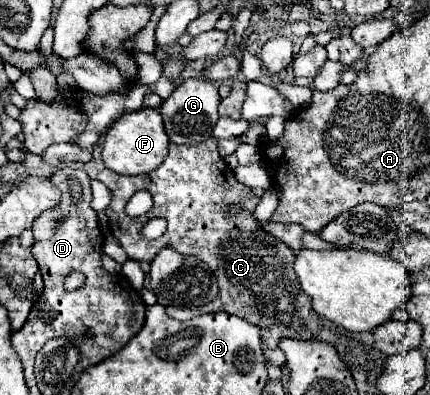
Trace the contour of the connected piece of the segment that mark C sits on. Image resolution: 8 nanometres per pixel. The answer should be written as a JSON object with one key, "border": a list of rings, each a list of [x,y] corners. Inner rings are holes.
{"border":[[[207,138],[197,146],[171,144],[165,162],[151,174],[131,178],[115,174],[113,170],[103,170],[97,180],[103,182],[111,192],[111,204],[105,210],[109,228],[129,258],[151,262],[163,246],[171,246],[179,254],[195,256],[213,268],[219,282],[219,296],[201,310],[169,316],[175,316],[177,320],[189,320],[209,312],[235,314],[259,326],[263,360],[265,364],[273,364],[277,368],[283,366],[283,354],[277,348],[281,338],[311,340],[321,330],[321,318],[311,308],[311,298],[307,298],[307,294],[303,294],[303,290],[299,290],[295,284],[297,276],[281,274],[273,278],[273,272],[295,272],[295,254],[291,254],[287,244],[267,234],[255,220],[251,212],[255,208],[255,194],[251,188],[235,182],[233,170],[217,152],[215,138]],[[141,188],[151,192],[153,208],[145,216],[131,218],[125,212],[125,204],[135,194],[135,190]],[[231,204],[241,206],[243,212],[227,214],[225,208]],[[151,218],[167,220],[167,232],[157,240],[145,240],[141,236],[141,226]]]}

